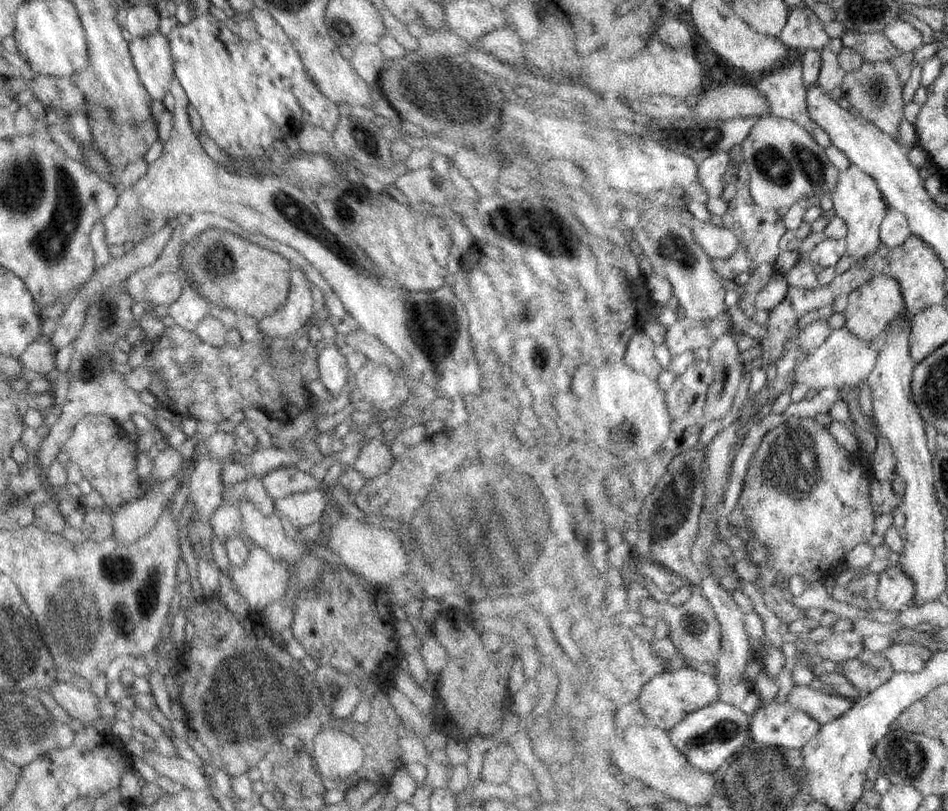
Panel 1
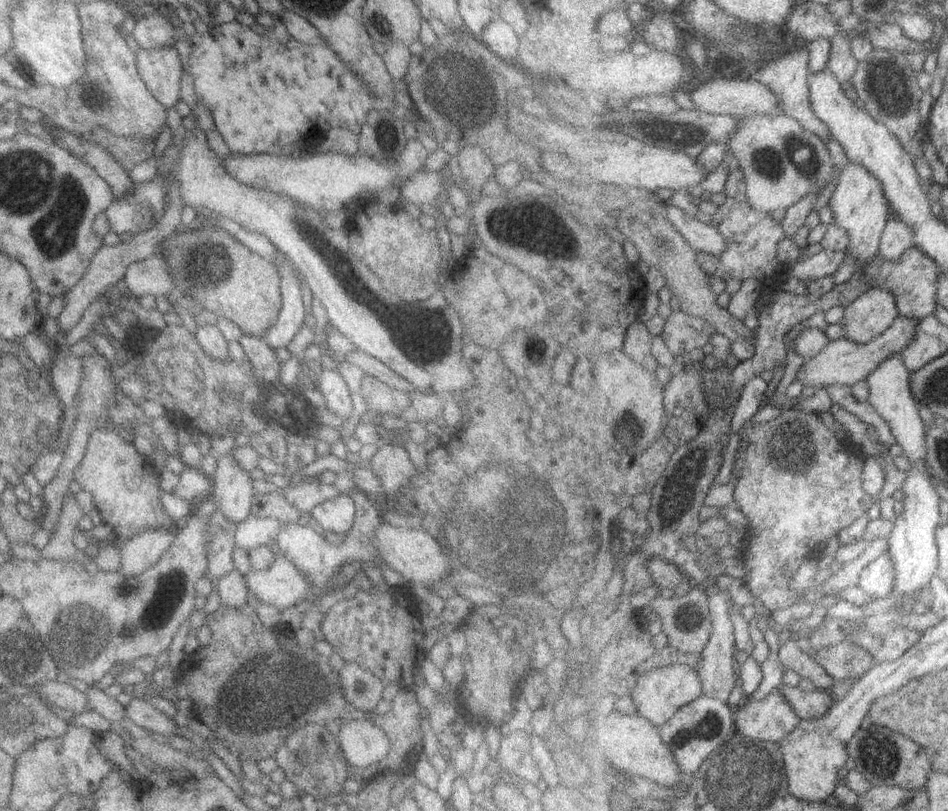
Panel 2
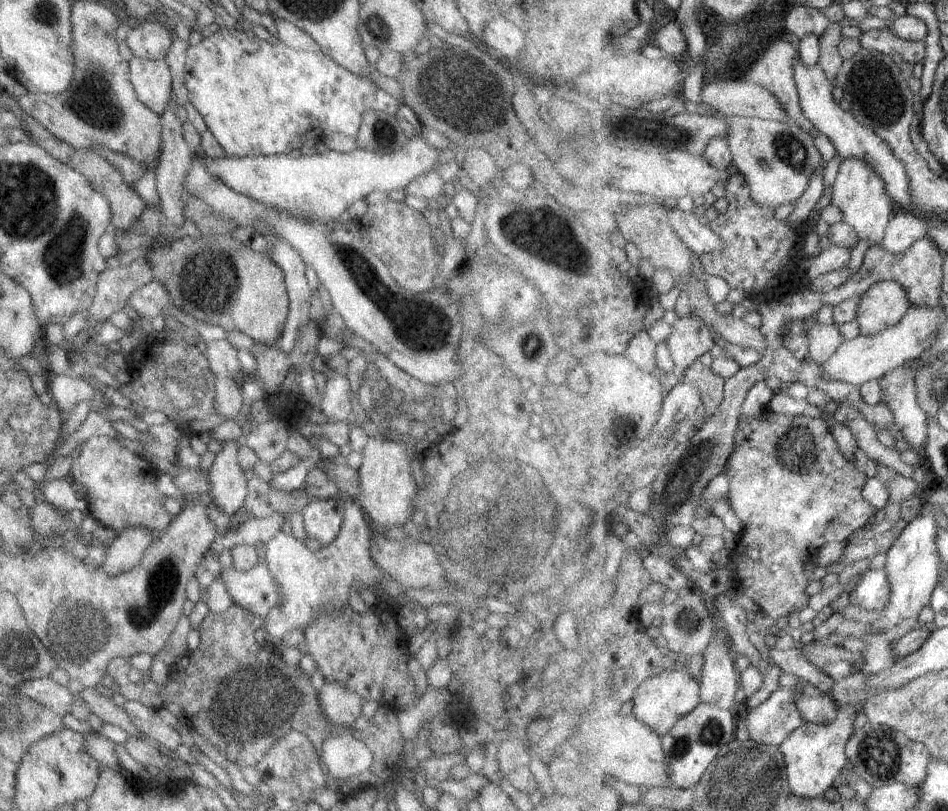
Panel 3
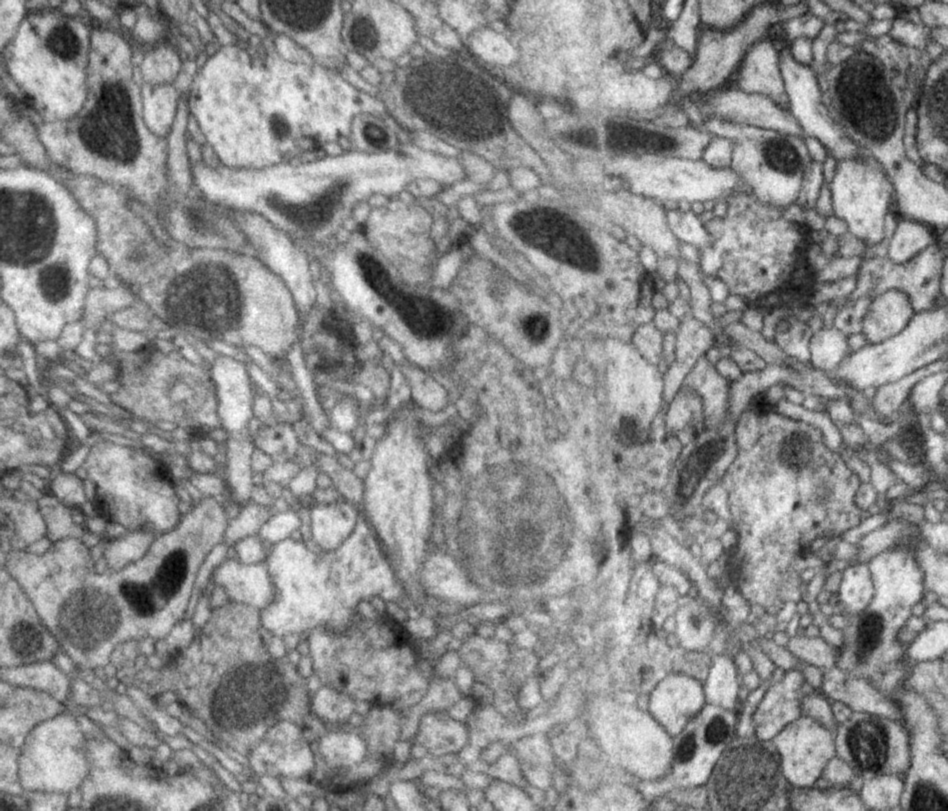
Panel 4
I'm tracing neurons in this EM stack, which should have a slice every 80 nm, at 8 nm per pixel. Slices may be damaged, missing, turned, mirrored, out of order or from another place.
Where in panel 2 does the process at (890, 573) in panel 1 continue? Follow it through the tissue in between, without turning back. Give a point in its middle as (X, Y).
(879, 580)

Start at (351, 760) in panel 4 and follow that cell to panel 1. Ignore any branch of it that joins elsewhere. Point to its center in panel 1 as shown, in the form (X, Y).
(336, 756)

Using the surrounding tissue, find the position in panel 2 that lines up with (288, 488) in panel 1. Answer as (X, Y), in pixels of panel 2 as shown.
(314, 497)

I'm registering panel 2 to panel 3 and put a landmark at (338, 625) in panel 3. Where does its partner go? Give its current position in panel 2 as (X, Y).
(358, 617)

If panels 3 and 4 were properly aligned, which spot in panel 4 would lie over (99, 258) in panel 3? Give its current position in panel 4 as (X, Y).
(88, 280)

